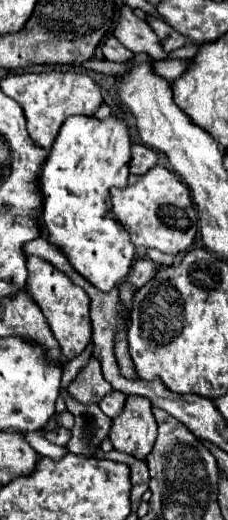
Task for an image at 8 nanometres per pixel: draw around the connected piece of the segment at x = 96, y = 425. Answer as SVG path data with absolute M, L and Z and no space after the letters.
M66 395L66 409L74 415L72 437L66 443L66 449L74 455L94 457L100 449L100 443L108 437L112 419L102 413L96 403L78 403L70 395Z

